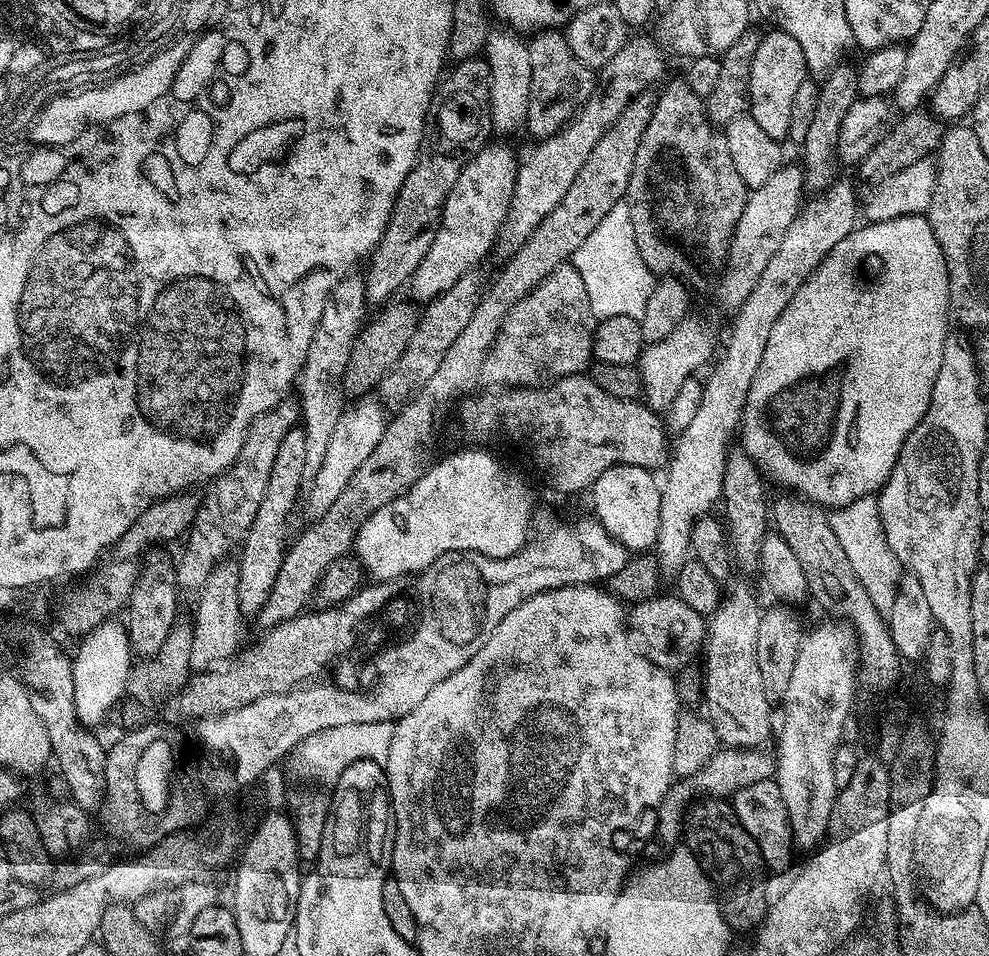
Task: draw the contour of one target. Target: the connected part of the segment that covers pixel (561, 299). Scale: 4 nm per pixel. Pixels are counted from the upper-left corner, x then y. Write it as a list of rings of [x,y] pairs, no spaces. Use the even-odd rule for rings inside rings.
[[[565,262],[506,314],[496,341],[482,362],[480,379],[493,389],[503,390],[526,388],[545,378],[587,373],[588,363],[594,360],[593,333],[594,317],[586,298],[586,286],[582,286],[578,270]]]

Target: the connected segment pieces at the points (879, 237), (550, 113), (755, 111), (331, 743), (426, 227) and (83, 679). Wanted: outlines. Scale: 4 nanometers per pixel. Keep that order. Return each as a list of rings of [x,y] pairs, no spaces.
[[[927,215],[903,216],[877,224],[868,222],[863,226],[853,228],[851,234],[842,238],[842,242],[834,246],[834,250],[830,250],[827,258],[805,278],[802,286],[798,286],[792,301],[774,322],[770,330],[770,340],[766,342],[766,354],[754,374],[754,382],[750,382],[738,429],[739,447],[753,460],[761,473],[766,474],[769,481],[777,480],[784,487],[781,489],[803,496],[805,500],[810,500],[825,510],[846,507],[863,496],[879,493],[888,481],[907,436],[927,414],[935,378],[942,366],[944,340],[950,331],[946,262]]]
[[[541,29],[529,39],[528,48],[532,81],[525,125],[535,138],[545,138],[563,128],[589,99],[596,89],[597,75],[588,64],[575,58],[563,33],[557,29]]]
[[[781,30],[765,31],[758,42],[754,62],[750,65],[750,90],[748,91],[748,112],[766,130],[766,134],[780,132],[788,136],[790,108],[794,106],[798,86],[809,79],[806,57],[797,39]]]
[[[393,721],[386,722],[350,722],[350,726],[330,726],[326,730],[318,730],[310,734],[310,738],[302,738],[298,746],[294,746],[286,757],[286,768],[300,780],[309,780],[312,784],[335,785],[336,779],[346,770],[346,766],[354,766],[359,760],[372,760],[383,765],[390,754],[390,742],[396,729]]]
[[[484,58],[462,60],[453,63],[451,68],[436,86],[416,161],[398,190],[386,230],[366,261],[368,273],[363,273],[362,279],[369,305],[387,305],[393,299],[391,296],[411,281],[426,250],[430,250],[430,242],[434,242],[444,203],[450,190],[454,190],[454,182],[458,182],[458,174],[462,174],[466,162],[482,151],[493,135],[488,101],[491,76],[487,61]]]
[[[108,619],[79,641],[80,649],[72,660],[74,710],[85,729],[95,729],[108,716],[108,711],[126,696],[128,678],[134,667],[132,643],[123,623]]]

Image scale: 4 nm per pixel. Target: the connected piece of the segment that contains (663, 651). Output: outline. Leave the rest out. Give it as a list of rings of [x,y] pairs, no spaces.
[[[657,594],[640,604],[631,605],[627,609],[626,619],[629,629],[638,637],[648,659],[676,674],[683,664],[691,662],[696,651],[699,653],[705,647],[706,620],[698,614],[698,610],[686,606],[679,595],[671,595]]]

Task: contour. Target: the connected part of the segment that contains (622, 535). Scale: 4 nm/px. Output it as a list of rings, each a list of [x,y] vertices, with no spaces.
[[[616,464],[595,480],[590,489],[592,504],[596,507],[595,519],[600,521],[608,535],[629,553],[644,554],[655,545],[658,538],[658,510],[660,509],[660,489],[651,471],[629,464]]]

